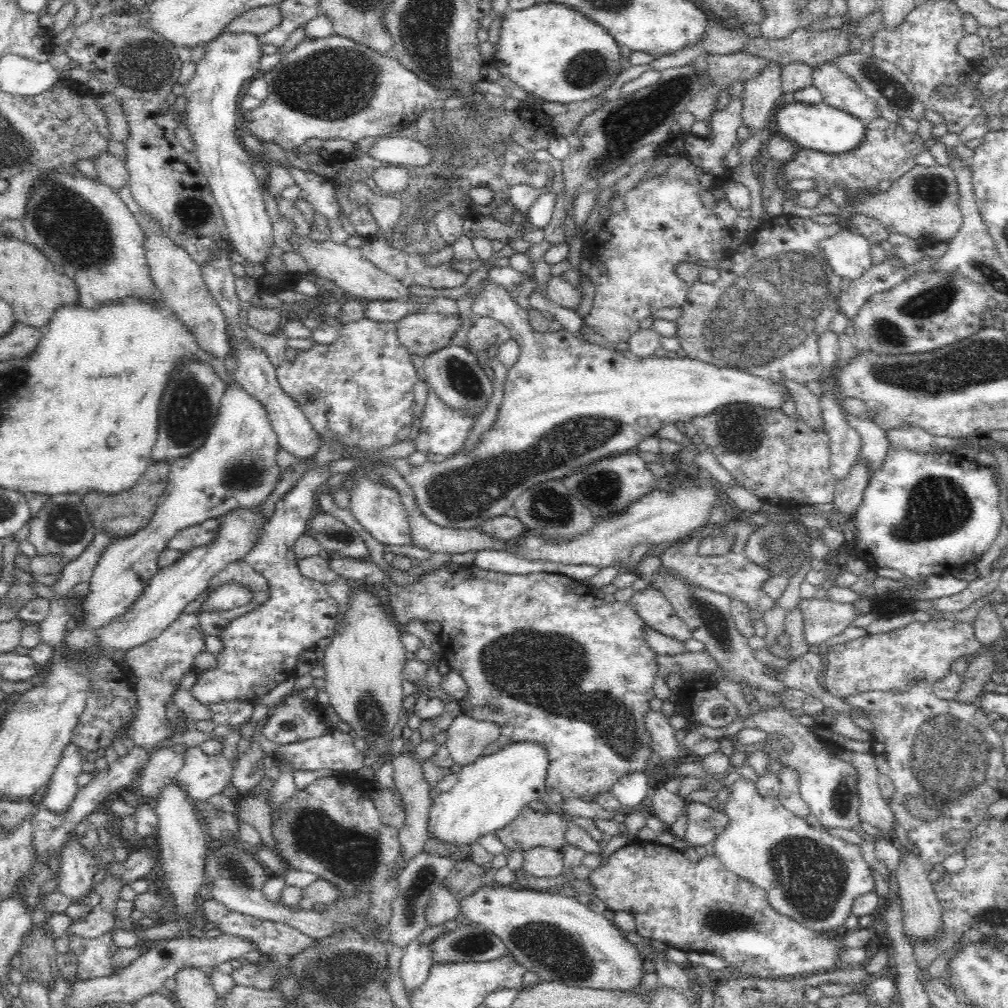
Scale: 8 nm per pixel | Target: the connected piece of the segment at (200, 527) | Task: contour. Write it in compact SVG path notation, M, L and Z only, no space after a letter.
M217 518L206 519L200 524L188 526L188 528L179 530L167 542L167 547L176 549L184 554L192 547L200 548L202 545L207 545L213 541L217 533L219 522Z

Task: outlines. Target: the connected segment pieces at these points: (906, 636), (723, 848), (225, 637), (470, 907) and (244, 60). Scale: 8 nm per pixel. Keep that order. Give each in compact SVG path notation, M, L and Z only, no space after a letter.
M933 613L933 619L928 622L914 621L904 627L882 632L878 634L867 634L850 640L847 643L829 646L827 648L827 692L837 698L850 698L854 694L864 692L901 692L910 688L912 683L924 680L929 686L934 682L942 680L944 675L950 672L953 660L961 656L967 656L970 660L982 652L984 646L976 637L973 623L957 622L941 617Z
M740 777L731 786L731 793L720 807L728 816L728 826L714 840L714 852L730 872L752 882L767 893L772 908L780 914L816 932L826 932L844 927L846 918L856 897L875 890L870 865L862 857L862 847L849 844L842 838L834 838L819 824L810 826L804 818L798 818L786 810L777 797L760 796L755 782Z
M326 464L316 467L314 471L306 471L298 484L276 502L275 510L269 521L262 528L260 538L252 546L244 560L257 572L267 578L270 596L253 611L233 618L219 634L223 647L215 654L216 666L196 672L196 683L192 686L192 695L202 705L216 705L231 701L250 701L269 694L278 684L297 677L296 662L305 650L314 650L316 642L329 637L335 632L338 603L328 594L327 586L316 580L306 578L298 568L293 549L296 537L306 531L308 520L316 513L317 489L324 485L332 475Z
M494 884L482 885L468 896L459 900L460 913L471 924L482 925L504 941L508 954L527 971L538 973L540 981L550 981L566 986L620 990L624 993L637 991L640 980L644 977L642 966L644 959L637 951L635 944L626 940L622 932L611 920L602 913L592 911L579 898L570 898L560 893L533 889L512 889L510 886Z
M222 32L214 40L205 44L204 56L196 63L196 69L193 77L185 85L183 95L187 98L185 104L185 114L183 119L190 132L191 140L194 143L192 152L197 156L197 161L203 170L204 175L210 183L214 199L220 207L224 221L229 231L229 243L234 249L244 257L249 263L264 265L271 255L270 250L274 246L274 234L263 202L263 187L252 173L252 155L238 140L236 132L236 112L238 112L238 94L240 87L244 82L253 80L261 75L260 57L263 55L260 51L261 42L256 34L233 32Z

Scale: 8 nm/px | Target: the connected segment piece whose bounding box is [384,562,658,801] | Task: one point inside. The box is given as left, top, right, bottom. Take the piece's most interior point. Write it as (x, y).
(549, 661)

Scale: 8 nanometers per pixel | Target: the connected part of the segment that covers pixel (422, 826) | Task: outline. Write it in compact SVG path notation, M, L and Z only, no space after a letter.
M401 753L392 763L394 766L393 781L401 800L404 802L406 813L404 828L399 830L399 840L400 845L402 845L402 859L407 864L409 860L412 860L424 848L424 843L429 838L427 829L429 810L432 804L432 800L429 797L430 786L423 777L422 760L417 754Z

